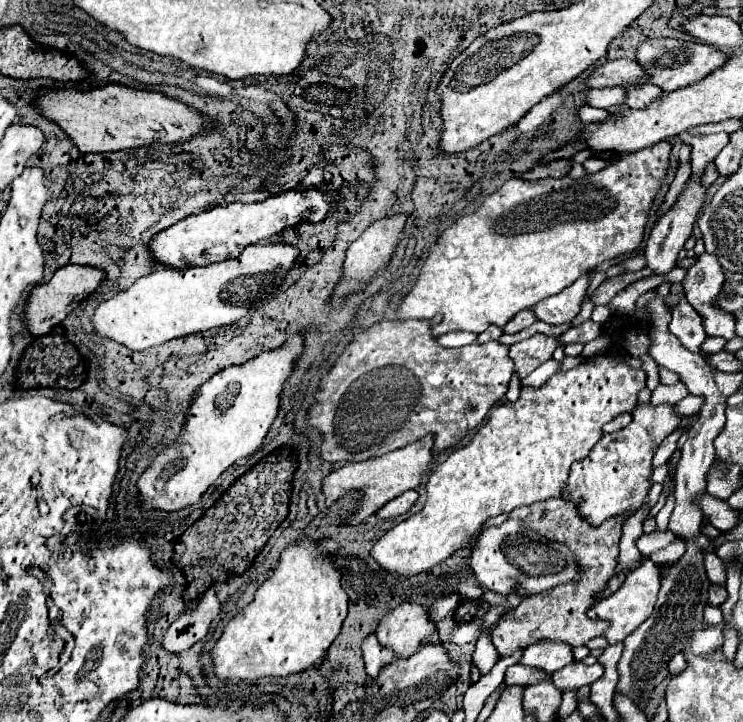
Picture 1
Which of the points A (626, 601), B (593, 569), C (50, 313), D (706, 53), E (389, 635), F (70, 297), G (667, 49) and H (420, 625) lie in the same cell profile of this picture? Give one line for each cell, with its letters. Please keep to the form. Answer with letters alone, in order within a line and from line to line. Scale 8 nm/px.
A
B
C F
D G
E H

